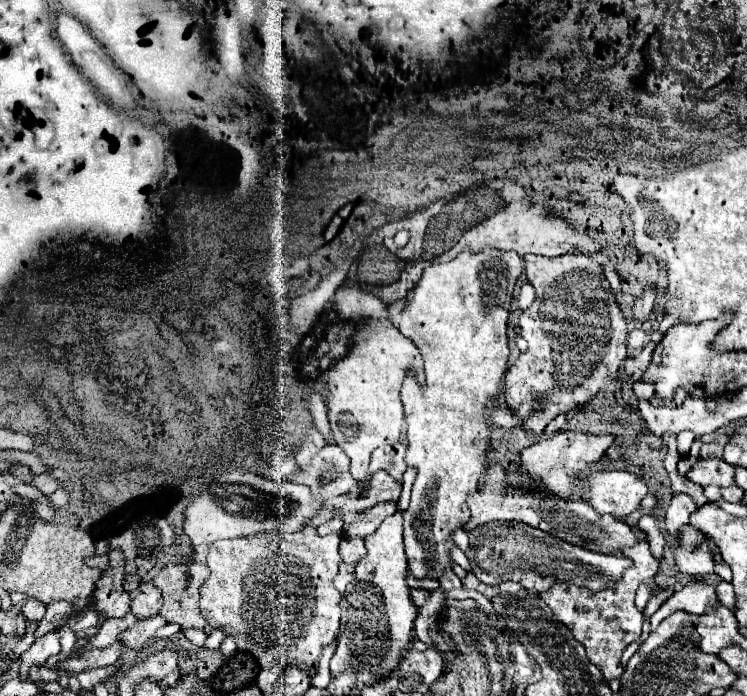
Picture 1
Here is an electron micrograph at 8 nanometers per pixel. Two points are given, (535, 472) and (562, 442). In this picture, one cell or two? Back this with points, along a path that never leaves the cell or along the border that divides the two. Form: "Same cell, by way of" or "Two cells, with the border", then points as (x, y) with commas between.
Same cell, by way of (549, 458)

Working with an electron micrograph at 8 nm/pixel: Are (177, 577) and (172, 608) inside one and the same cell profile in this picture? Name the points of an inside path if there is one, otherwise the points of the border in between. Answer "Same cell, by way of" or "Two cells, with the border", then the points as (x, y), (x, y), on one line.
Same cell, by way of (169, 593)

